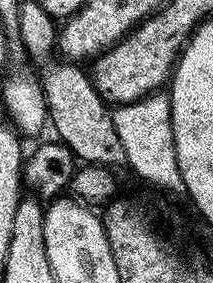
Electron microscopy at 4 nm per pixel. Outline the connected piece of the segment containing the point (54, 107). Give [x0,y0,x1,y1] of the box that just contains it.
[41,62,127,170]

